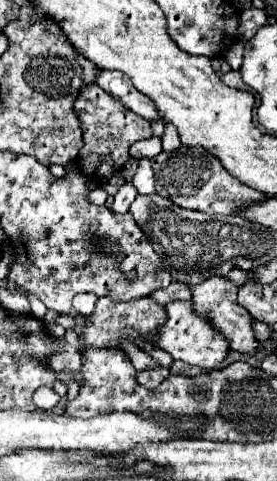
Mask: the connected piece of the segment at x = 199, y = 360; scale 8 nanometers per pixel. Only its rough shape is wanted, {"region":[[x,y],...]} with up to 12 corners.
{"region":[[192,301],[166,305],[154,341],[174,359],[216,369],[230,343]]}

